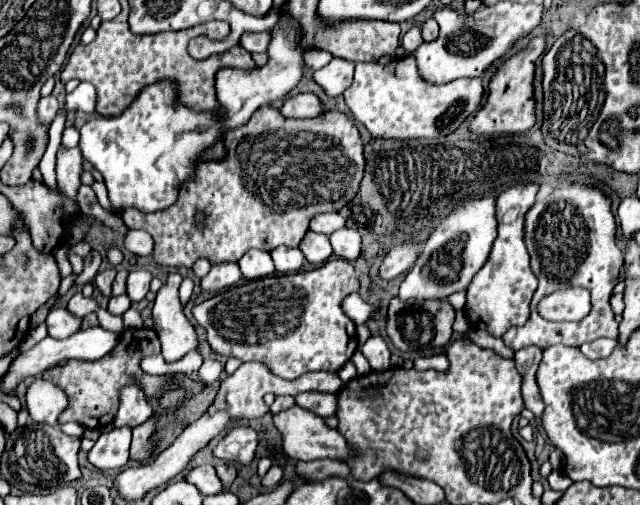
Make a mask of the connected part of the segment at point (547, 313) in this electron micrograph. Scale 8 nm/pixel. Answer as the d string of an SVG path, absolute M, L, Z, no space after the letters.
M567 288L545 296L537 304L537 312L545 320L583 320L589 308L587 288Z

